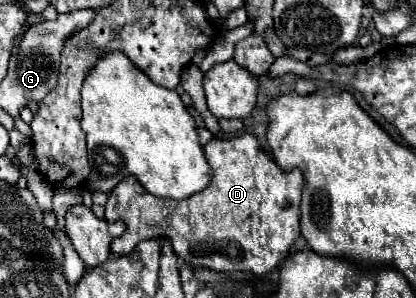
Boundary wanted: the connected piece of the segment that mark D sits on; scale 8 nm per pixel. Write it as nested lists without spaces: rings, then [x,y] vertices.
[[[253,134],[233,140],[213,138],[205,146],[205,156],[213,168],[213,180],[193,198],[179,202],[155,198],[133,176],[127,176],[113,188],[105,206],[105,220],[123,220],[127,230],[115,238],[111,252],[127,256],[143,240],[167,238],[175,254],[191,268],[203,266],[225,274],[251,272],[263,278],[289,256],[299,238],[303,174],[299,170],[281,172],[273,158],[261,150]]]

